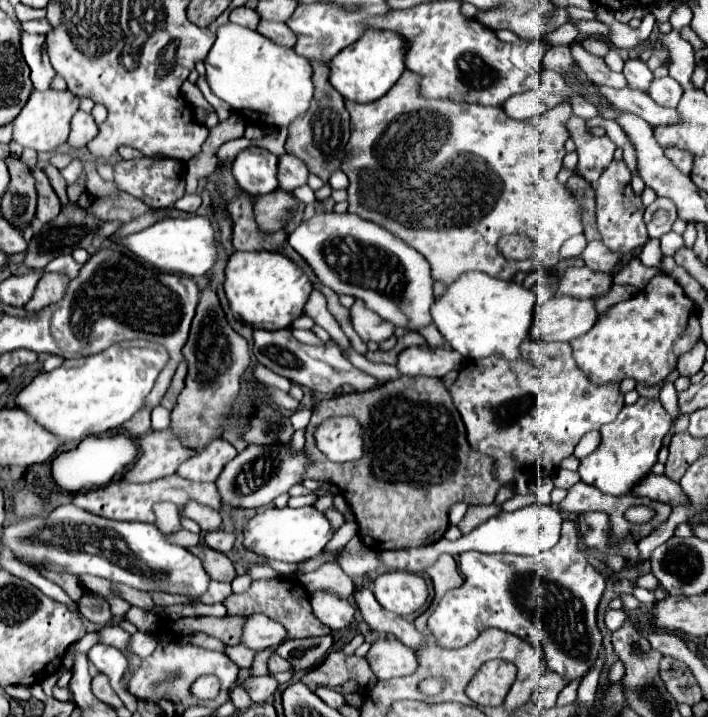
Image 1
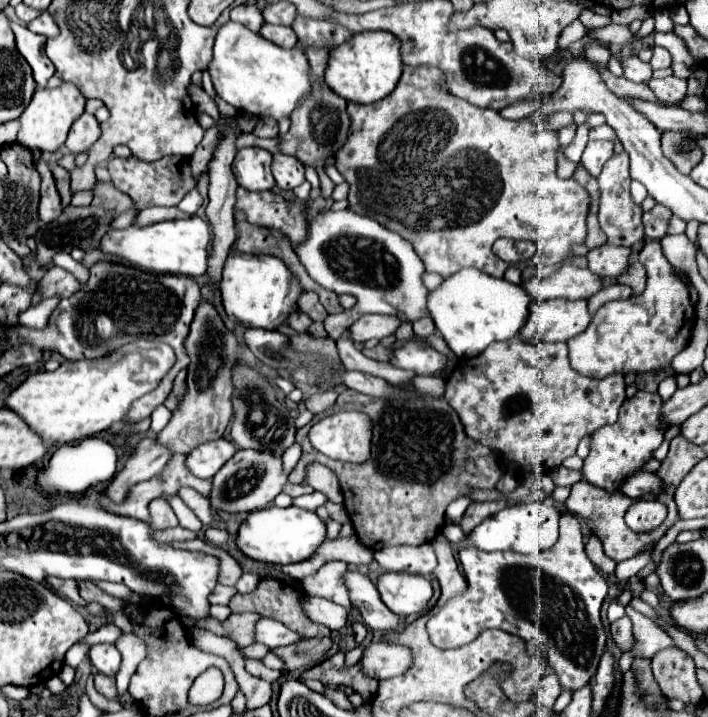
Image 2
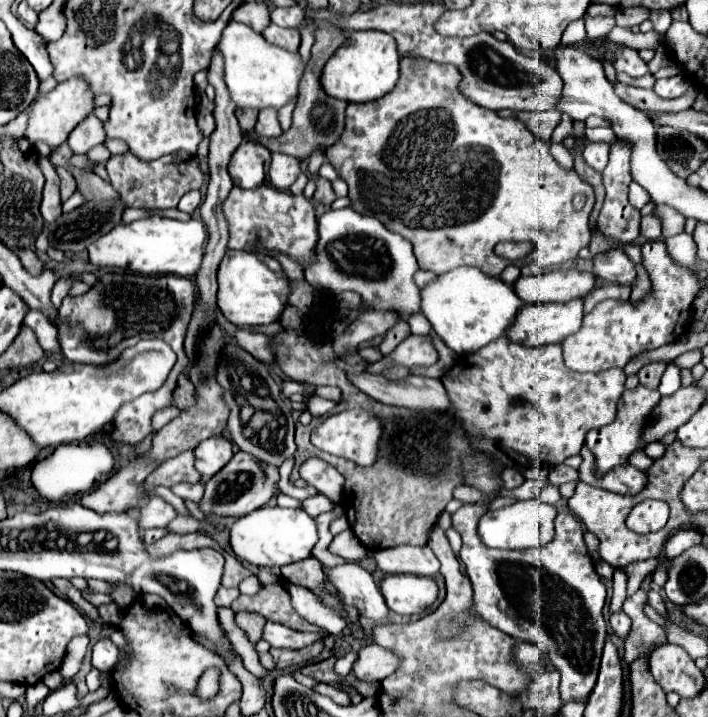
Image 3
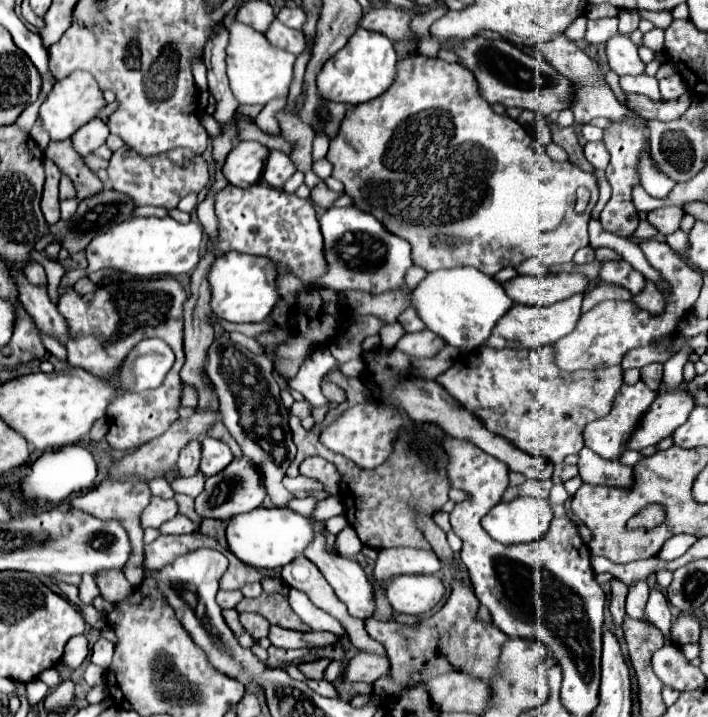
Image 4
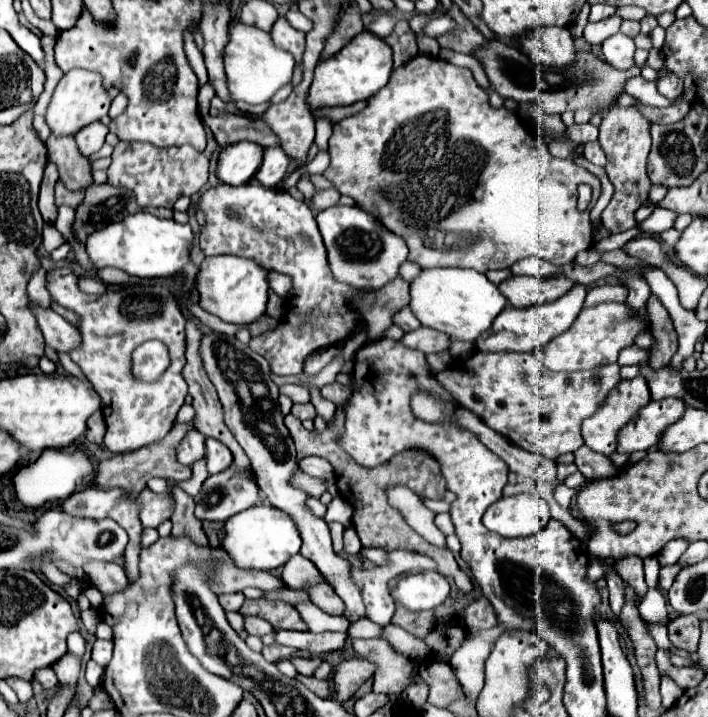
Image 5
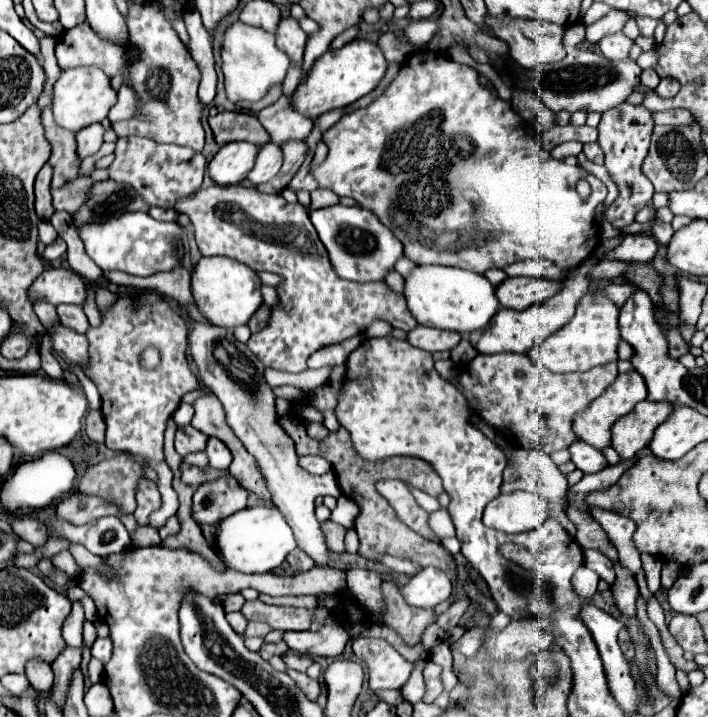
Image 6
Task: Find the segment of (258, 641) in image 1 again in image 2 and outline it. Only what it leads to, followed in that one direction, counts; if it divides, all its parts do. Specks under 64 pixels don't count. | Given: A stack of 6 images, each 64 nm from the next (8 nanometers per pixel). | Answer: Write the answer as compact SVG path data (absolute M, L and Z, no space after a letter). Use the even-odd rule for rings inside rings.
M260 618L254 626L254 640L272 648L278 646L286 646L286 644L294 644L298 642L302 636L298 636L296 632L288 630L284 624L276 622L276 620L268 620L268 618Z

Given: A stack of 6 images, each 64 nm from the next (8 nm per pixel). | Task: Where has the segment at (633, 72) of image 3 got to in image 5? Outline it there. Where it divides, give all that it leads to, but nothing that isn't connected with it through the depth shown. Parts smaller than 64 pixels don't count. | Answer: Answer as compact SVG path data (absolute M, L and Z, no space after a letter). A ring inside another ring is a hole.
M620 32L602 42L602 54L604 54L606 62L612 64L614 68L620 68L620 70L636 66L634 52L636 52L634 40L630 36L620 34Z

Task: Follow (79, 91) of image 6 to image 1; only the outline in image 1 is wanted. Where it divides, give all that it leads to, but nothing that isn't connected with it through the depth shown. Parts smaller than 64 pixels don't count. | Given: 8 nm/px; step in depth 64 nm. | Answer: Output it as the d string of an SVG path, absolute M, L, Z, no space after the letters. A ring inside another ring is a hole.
M34 90L26 102L26 106L22 108L22 112L14 118L12 126L12 142L24 146L24 148L32 148L38 154L42 152L54 152L60 144L64 144L68 140L70 134L70 120L74 116L74 112L78 110L78 96L74 96L72 92L58 92L58 90L46 90L46 92L38 92Z

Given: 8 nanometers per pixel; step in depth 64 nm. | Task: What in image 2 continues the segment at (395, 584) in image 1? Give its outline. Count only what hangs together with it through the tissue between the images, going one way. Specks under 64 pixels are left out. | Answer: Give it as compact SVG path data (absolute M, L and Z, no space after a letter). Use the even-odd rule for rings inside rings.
M384 572L378 578L376 588L382 602L402 618L422 612L432 598L430 582L418 574Z

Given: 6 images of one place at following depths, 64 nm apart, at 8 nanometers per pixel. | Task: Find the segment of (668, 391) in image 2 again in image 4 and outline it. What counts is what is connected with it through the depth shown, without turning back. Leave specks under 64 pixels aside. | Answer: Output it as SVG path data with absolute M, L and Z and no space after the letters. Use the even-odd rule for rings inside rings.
M684 348L680 350L678 354L674 354L666 364L664 364L664 376L662 376L662 382L668 390L676 390L684 380L682 380L682 366L688 362L688 356L690 356L690 348Z

